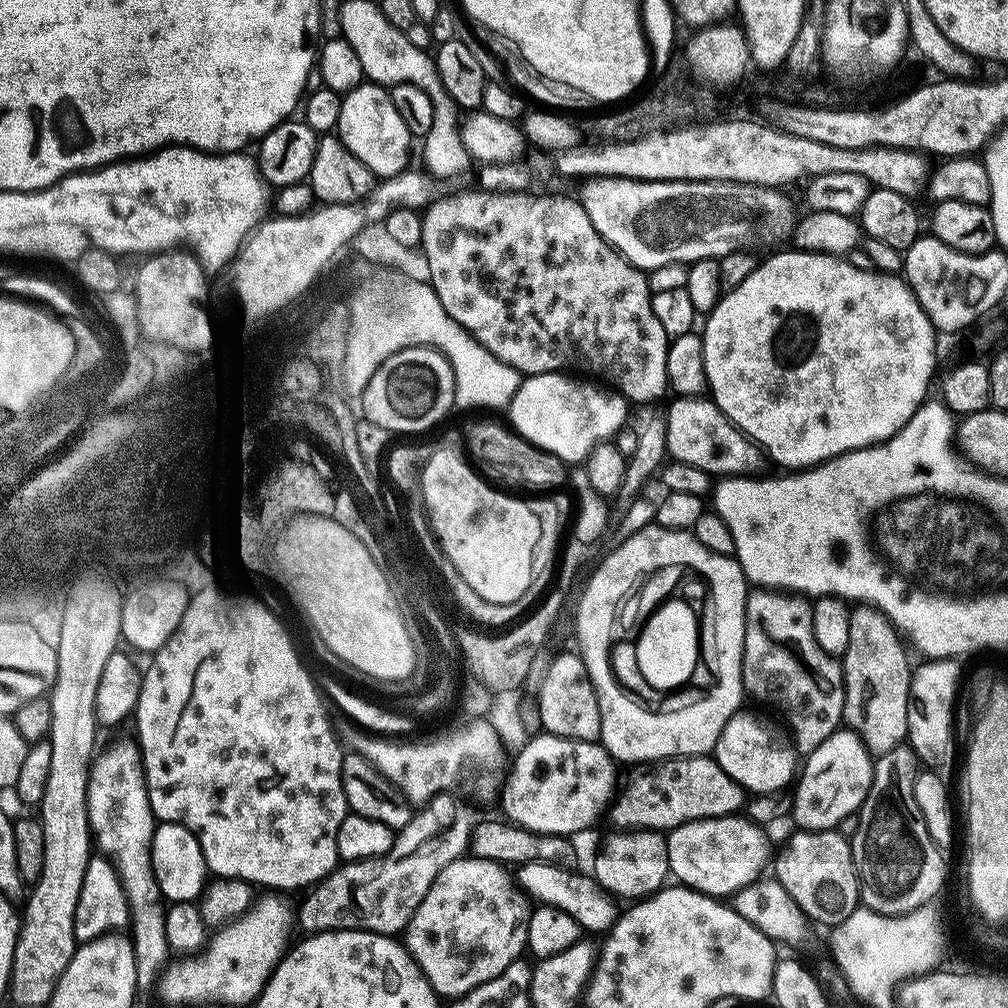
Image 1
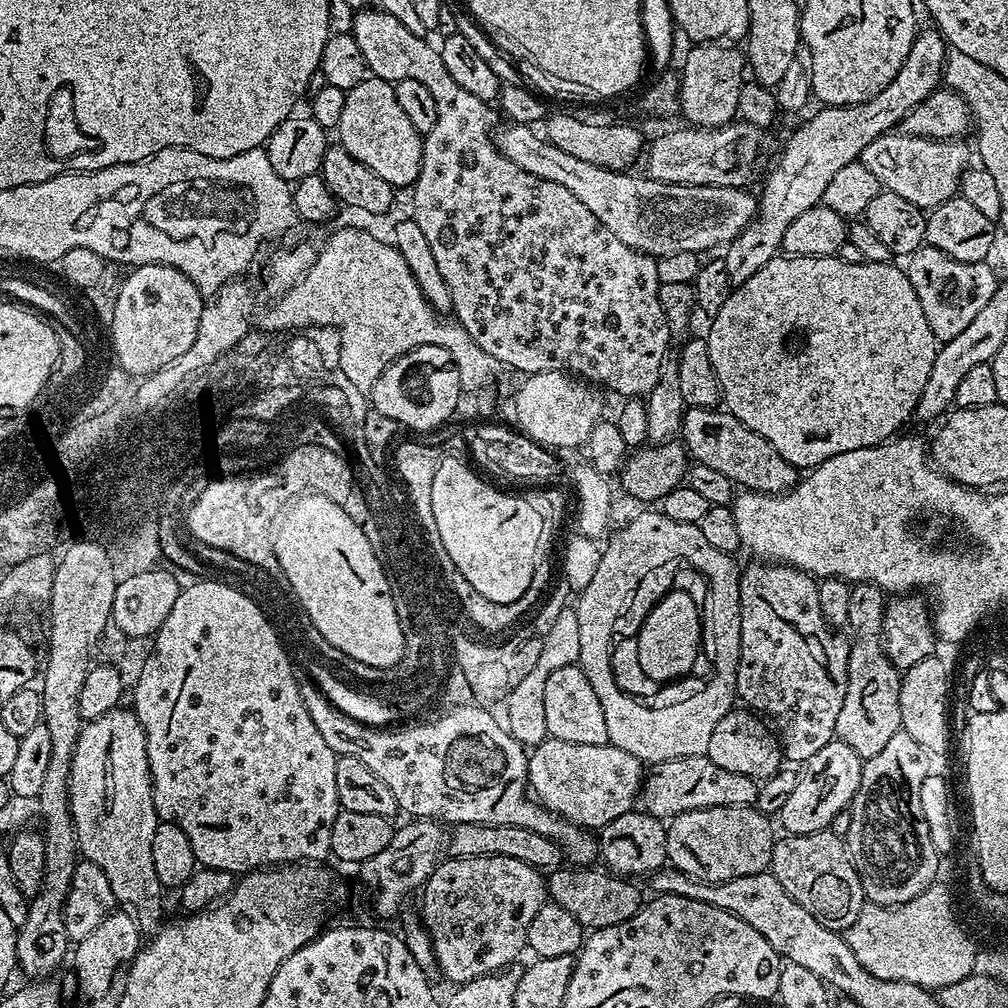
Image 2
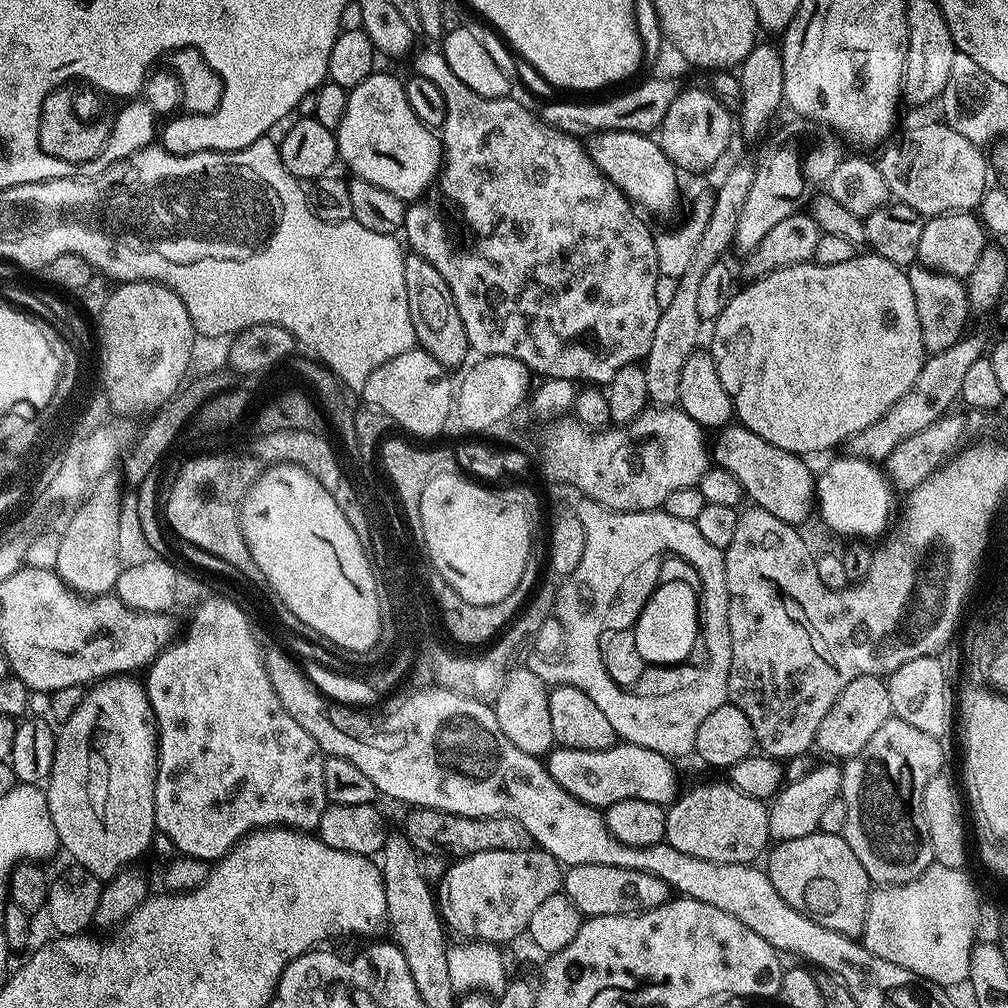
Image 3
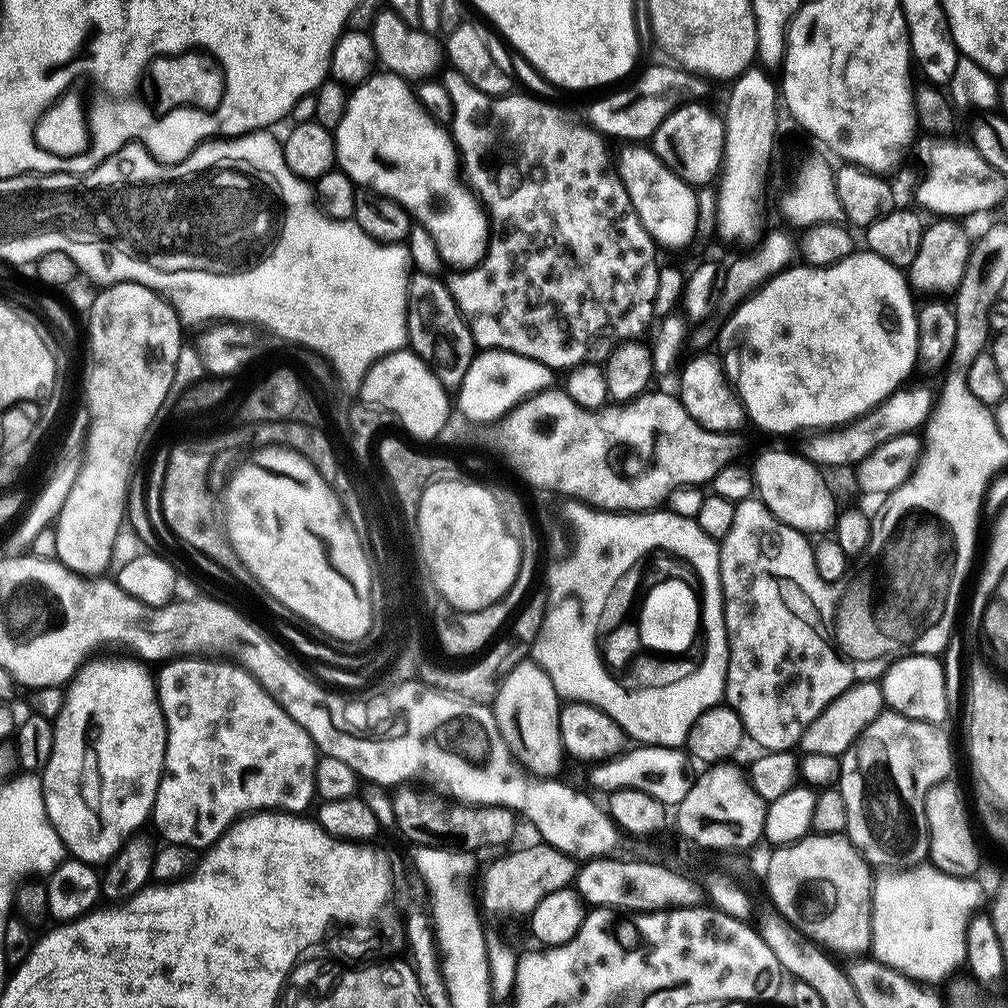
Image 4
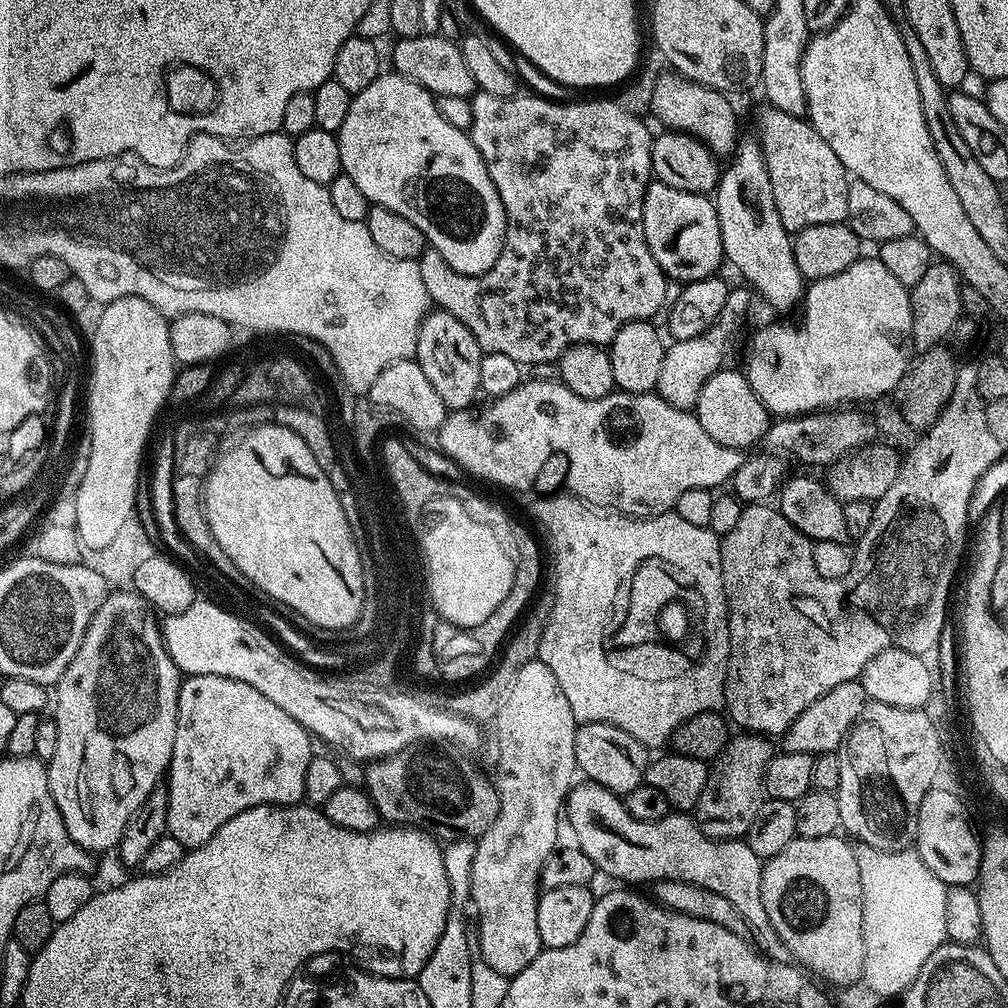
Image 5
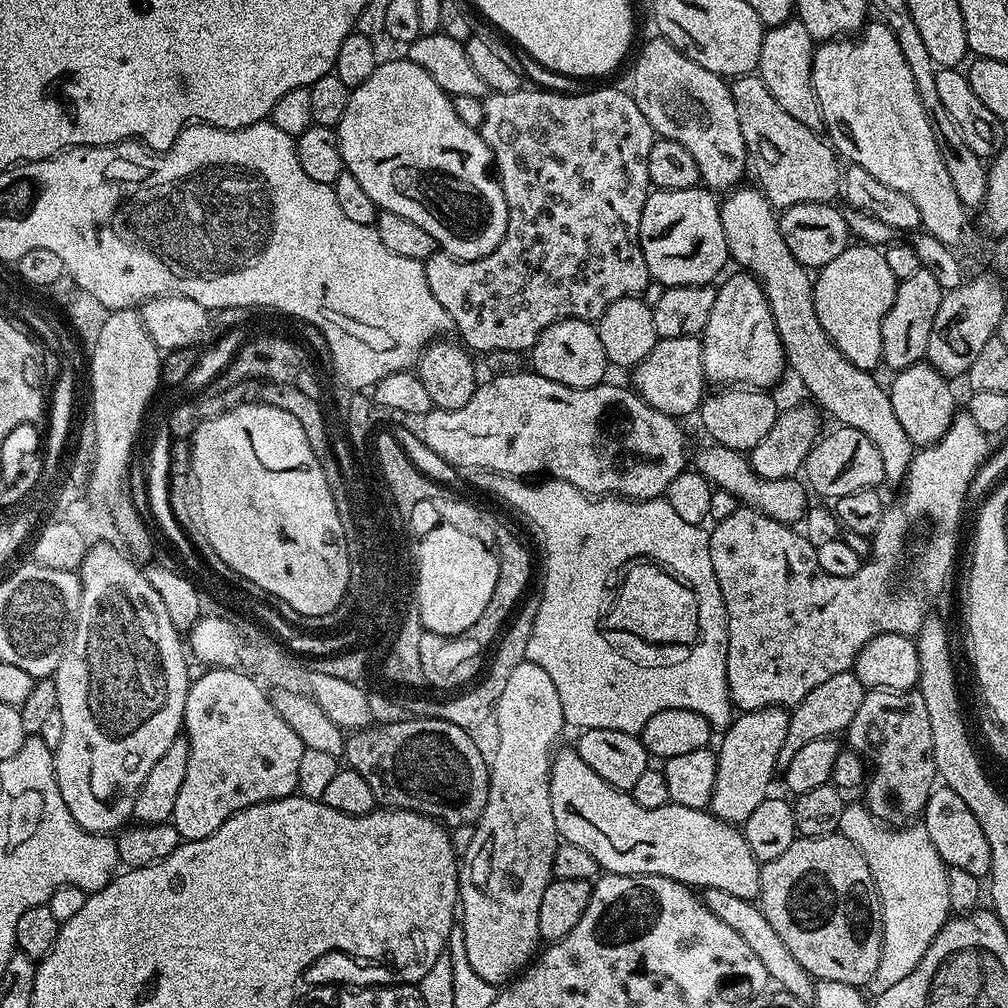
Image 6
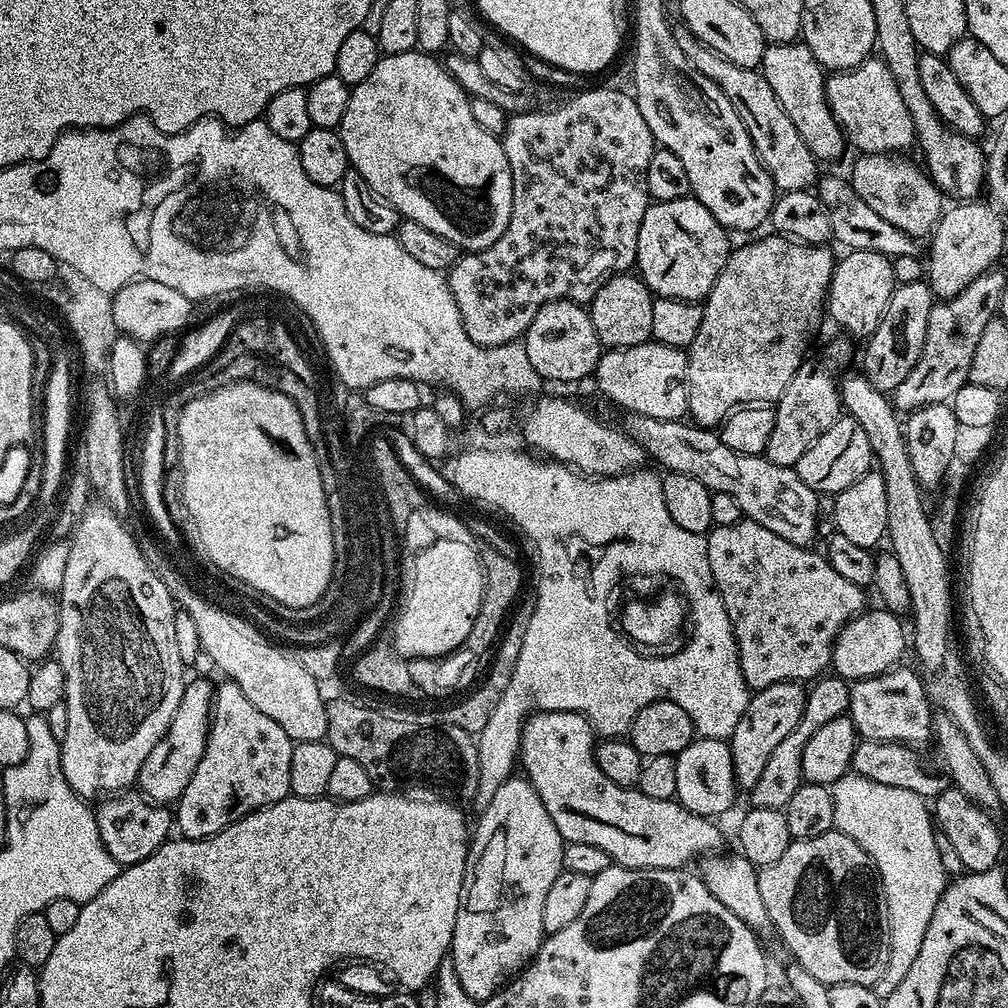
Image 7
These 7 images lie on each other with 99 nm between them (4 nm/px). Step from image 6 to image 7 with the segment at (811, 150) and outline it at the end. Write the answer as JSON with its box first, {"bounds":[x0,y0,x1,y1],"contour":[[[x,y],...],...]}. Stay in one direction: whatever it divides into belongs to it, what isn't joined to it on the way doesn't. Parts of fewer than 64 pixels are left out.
{"bounds":[675,30,818,192],"contour":[[[687,30],[677,31],[675,37],[678,50],[686,54],[690,66],[698,70],[698,74],[706,74],[706,78],[717,84],[726,98],[730,98],[730,106],[734,106],[738,118],[742,118],[742,126],[746,126],[750,142],[777,189],[780,192],[811,189],[818,180],[816,156],[810,154],[806,142],[802,142],[802,134],[794,130],[794,122],[790,122],[786,110],[782,110],[778,98],[774,98],[774,90],[770,90],[770,82],[766,82],[763,71],[743,68],[722,58],[722,54],[710,50],[694,33]]]}

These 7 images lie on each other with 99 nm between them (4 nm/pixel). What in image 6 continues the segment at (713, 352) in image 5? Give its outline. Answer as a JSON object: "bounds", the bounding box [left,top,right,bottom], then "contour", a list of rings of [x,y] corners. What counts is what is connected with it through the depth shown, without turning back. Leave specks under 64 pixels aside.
{"bounds":[631,336,706,418],"contour":[[[687,336],[686,338],[659,339],[652,350],[646,354],[643,361],[631,369],[631,387],[636,395],[640,396],[654,410],[662,410],[662,414],[685,418],[697,411],[701,400],[706,395],[706,381],[704,379],[704,367],[702,366],[702,346],[700,336]]]}

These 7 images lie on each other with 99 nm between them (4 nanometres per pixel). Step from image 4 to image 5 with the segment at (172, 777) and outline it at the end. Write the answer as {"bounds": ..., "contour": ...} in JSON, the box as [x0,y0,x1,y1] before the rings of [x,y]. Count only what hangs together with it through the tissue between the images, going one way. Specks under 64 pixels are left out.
{"bounds":[166,674,314,849],"contour":[[[214,674],[188,676],[180,685],[174,750],[166,773],[167,835],[178,838],[185,849],[200,848],[230,818],[254,806],[301,803],[305,799],[306,766],[310,766],[314,755],[312,744],[310,733],[290,718],[282,706],[274,706],[266,694],[254,690],[254,686]]]}

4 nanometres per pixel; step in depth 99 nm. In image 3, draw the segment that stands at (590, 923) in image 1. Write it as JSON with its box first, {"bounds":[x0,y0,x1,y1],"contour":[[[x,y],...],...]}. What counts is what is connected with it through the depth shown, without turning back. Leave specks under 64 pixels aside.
{"bounds":[562,864,670,917],"contour":[[[583,864],[571,866],[564,873],[562,891],[565,896],[578,906],[581,917],[605,916],[606,914],[631,914],[633,912],[649,912],[667,904],[670,889],[662,878],[654,878],[654,874],[646,874],[642,870],[626,870],[622,866],[598,866]]]}

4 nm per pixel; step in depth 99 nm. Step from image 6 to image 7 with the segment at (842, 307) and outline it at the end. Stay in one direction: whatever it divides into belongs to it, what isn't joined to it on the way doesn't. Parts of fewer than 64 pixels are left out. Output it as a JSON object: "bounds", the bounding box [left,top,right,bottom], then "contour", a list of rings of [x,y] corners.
{"bounds":[826,251,894,338],"contour":[[[849,251],[848,257],[837,263],[832,271],[832,281],[828,287],[826,312],[836,324],[845,328],[852,338],[867,338],[880,324],[886,306],[892,297],[894,281],[892,278],[892,260],[882,253]]]}

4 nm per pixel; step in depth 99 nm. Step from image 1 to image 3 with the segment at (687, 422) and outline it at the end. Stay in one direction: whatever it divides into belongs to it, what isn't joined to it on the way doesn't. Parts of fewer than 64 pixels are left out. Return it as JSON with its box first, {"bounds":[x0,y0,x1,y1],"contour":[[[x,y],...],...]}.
{"bounds":[714,426,817,526],"contour":[[[728,426],[723,429],[719,433],[720,436],[716,440],[716,448],[714,444],[714,460],[719,467],[726,469],[730,474],[734,474],[736,476],[736,480],[739,481],[740,485],[744,487],[747,499],[751,501],[755,507],[758,508],[764,508],[767,512],[770,514],[774,514],[778,518],[782,518],[782,522],[786,522],[787,524],[791,524],[793,526],[800,526],[800,523],[803,522],[804,519],[807,518],[808,515],[811,514],[813,515],[814,512],[814,505],[817,503],[816,499],[816,482],[817,482],[817,477],[814,475],[812,476],[812,472],[810,469],[808,469],[808,464],[806,461],[807,459],[801,458],[797,453],[794,452],[787,452],[786,450],[782,450],[781,448],[775,448],[772,443],[768,440],[763,440],[761,436],[758,434],[754,434],[750,429],[745,428],[743,426]]]}

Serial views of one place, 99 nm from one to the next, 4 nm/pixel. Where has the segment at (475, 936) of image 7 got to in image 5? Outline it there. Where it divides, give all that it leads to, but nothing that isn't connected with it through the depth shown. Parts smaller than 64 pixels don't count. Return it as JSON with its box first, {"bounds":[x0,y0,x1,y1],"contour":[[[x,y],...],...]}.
{"bounds":[470,658,578,978],"contour":[[[535,658],[526,662],[517,670],[511,673],[512,681],[508,685],[503,685],[502,695],[499,697],[494,726],[496,726],[496,776],[494,783],[496,793],[500,799],[498,814],[494,822],[476,840],[476,849],[474,850],[473,878],[470,899],[477,904],[477,914],[479,916],[480,929],[480,959],[490,965],[498,974],[511,978],[526,970],[534,958],[542,950],[540,939],[538,938],[538,885],[540,882],[540,868],[544,865],[544,859],[557,847],[556,827],[562,824],[562,802],[568,798],[568,789],[573,787],[574,779],[572,775],[577,775],[576,755],[574,754],[574,734],[578,727],[578,721],[570,710],[570,702],[566,702],[566,694],[562,694],[562,686],[558,686],[558,678],[550,674],[550,666],[543,664],[540,659]]]}

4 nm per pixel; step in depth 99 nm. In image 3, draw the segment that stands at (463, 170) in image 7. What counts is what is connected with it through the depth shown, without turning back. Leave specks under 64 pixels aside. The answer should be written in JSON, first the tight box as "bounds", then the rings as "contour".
{"bounds":[336,71,442,202],"contour":[[[380,71],[349,91],[346,114],[336,132],[338,156],[348,163],[353,177],[390,190],[399,200],[416,202],[441,171],[442,140],[414,114],[404,84]]]}

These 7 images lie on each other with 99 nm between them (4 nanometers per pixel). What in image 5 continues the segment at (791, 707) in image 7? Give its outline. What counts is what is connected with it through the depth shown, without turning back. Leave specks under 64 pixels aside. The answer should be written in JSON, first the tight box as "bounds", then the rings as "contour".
{"bounds":[694,734,774,840],"contour":[[[763,734],[736,735],[709,767],[708,781],[694,809],[696,823],[713,840],[747,837],[766,799],[764,776],[774,755],[773,741]]]}

